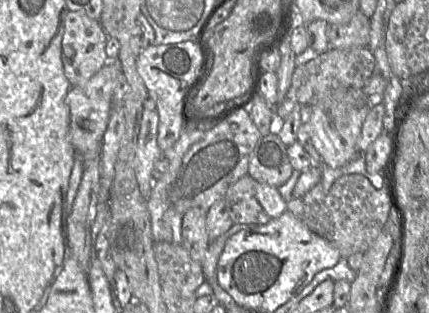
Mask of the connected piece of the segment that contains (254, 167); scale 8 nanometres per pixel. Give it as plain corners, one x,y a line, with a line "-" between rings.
277,134
262,136
251,153
248,175
256,182
279,187
286,183
293,173
287,155
287,146

